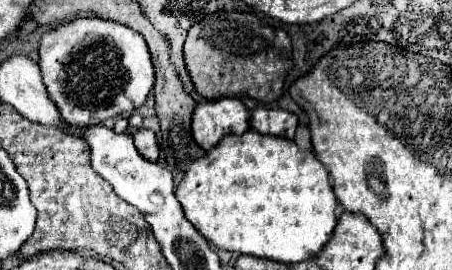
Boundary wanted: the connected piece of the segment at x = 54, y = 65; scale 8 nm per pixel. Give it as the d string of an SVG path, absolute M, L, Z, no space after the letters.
M98 16L60 24L42 36L40 70L62 116L80 126L100 124L140 108L154 86L154 68L144 38L118 22Z

